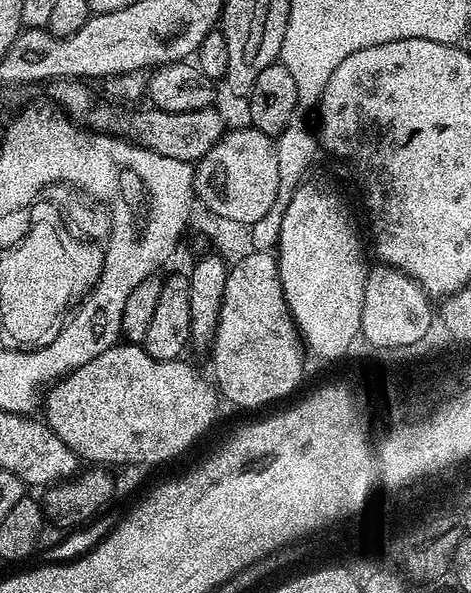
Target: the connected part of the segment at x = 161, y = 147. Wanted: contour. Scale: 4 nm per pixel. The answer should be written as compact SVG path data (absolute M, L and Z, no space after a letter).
M59 79L53 82L53 100L62 106L73 118L83 119L85 124L95 131L111 134L115 137L125 137L136 145L142 145L148 151L156 151L156 155L168 155L168 159L180 159L197 163L222 136L228 131L228 124L217 113L217 108L211 107L200 111L180 111L165 113L153 107L146 109L109 109L106 105L94 105L94 97L78 81Z

